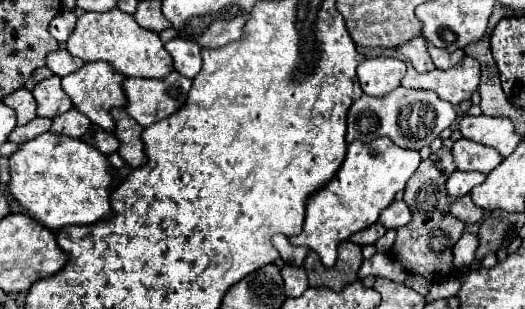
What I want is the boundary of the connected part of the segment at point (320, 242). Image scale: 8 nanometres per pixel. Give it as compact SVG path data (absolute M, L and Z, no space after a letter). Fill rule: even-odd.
M377 138L367 144L361 140L351 142L343 166L327 186L313 192L307 200L303 232L291 236L291 244L315 250L325 266L333 266L337 260L337 246L351 234L375 224L381 210L385 210L395 200L395 194L407 186L407 180L419 164L421 156L417 150L399 148L389 138Z

